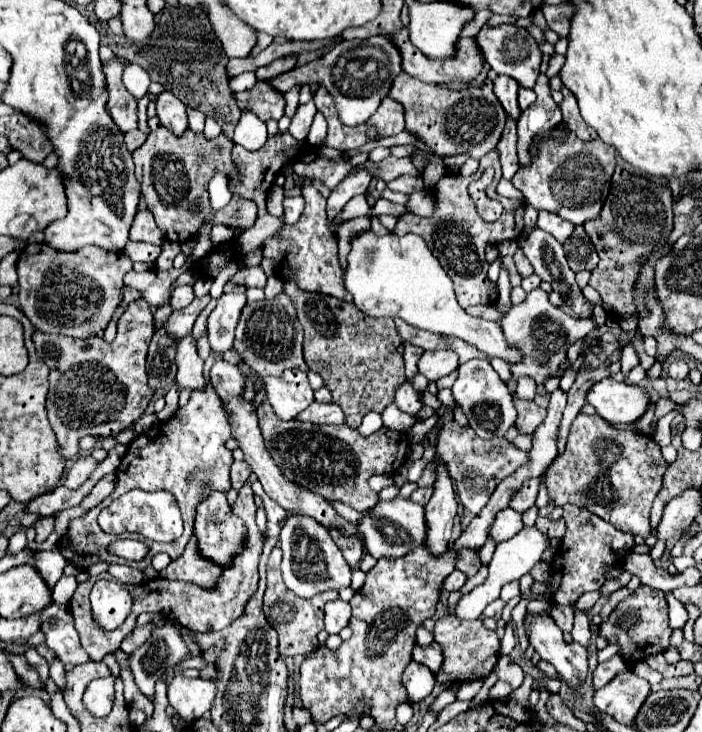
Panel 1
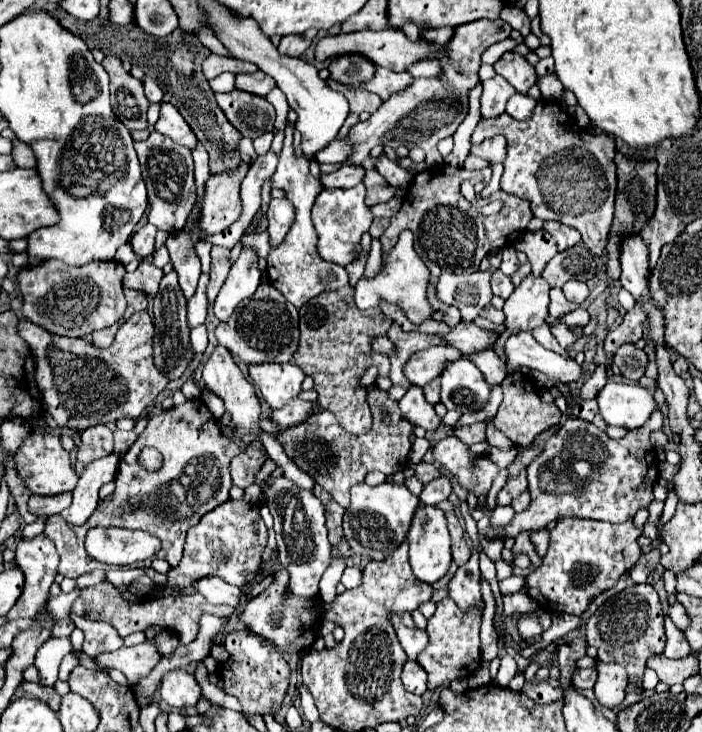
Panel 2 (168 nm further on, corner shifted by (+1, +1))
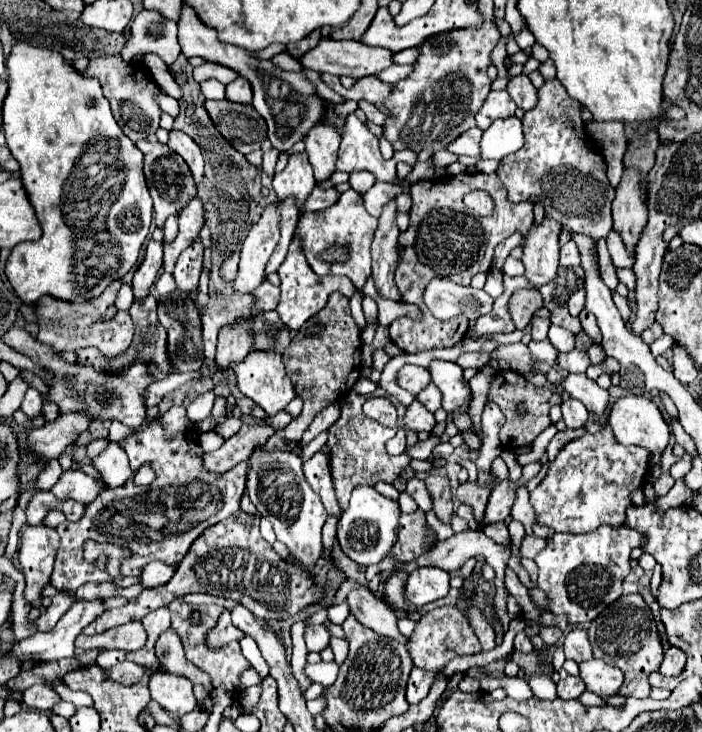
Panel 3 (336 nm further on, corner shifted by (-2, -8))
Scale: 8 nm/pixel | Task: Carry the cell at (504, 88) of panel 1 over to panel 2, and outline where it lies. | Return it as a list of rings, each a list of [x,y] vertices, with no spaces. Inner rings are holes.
[[[495,75],[489,81],[483,81],[483,93],[481,93],[481,115],[483,117],[499,117],[505,111],[505,103],[511,95],[517,91],[499,75]]]

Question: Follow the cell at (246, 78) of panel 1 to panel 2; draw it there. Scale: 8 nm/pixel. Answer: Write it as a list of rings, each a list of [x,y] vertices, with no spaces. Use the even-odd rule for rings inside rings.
[[[221,73],[219,77],[215,77],[215,79],[209,81],[209,87],[211,87],[213,91],[217,91],[217,93],[229,93],[229,91],[235,89],[233,79],[235,79],[235,75],[231,75],[231,73]]]

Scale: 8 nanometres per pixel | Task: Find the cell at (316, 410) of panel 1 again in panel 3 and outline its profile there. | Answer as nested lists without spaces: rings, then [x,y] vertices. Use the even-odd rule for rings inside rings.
[[[262,420],[260,424],[242,424],[242,428],[230,436],[222,448],[206,454],[204,466],[216,474],[222,474],[230,468],[234,468],[238,462],[248,460],[250,452],[266,444],[266,440],[276,430],[270,426],[268,420]]]

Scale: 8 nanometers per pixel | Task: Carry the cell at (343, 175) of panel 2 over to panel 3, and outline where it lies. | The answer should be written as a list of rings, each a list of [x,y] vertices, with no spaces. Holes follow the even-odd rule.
[[[316,186],[310,194],[310,198],[304,204],[304,212],[312,212],[312,210],[324,210],[328,206],[334,206],[334,202],[338,202],[340,192],[336,190],[336,186],[332,188],[320,188]]]

